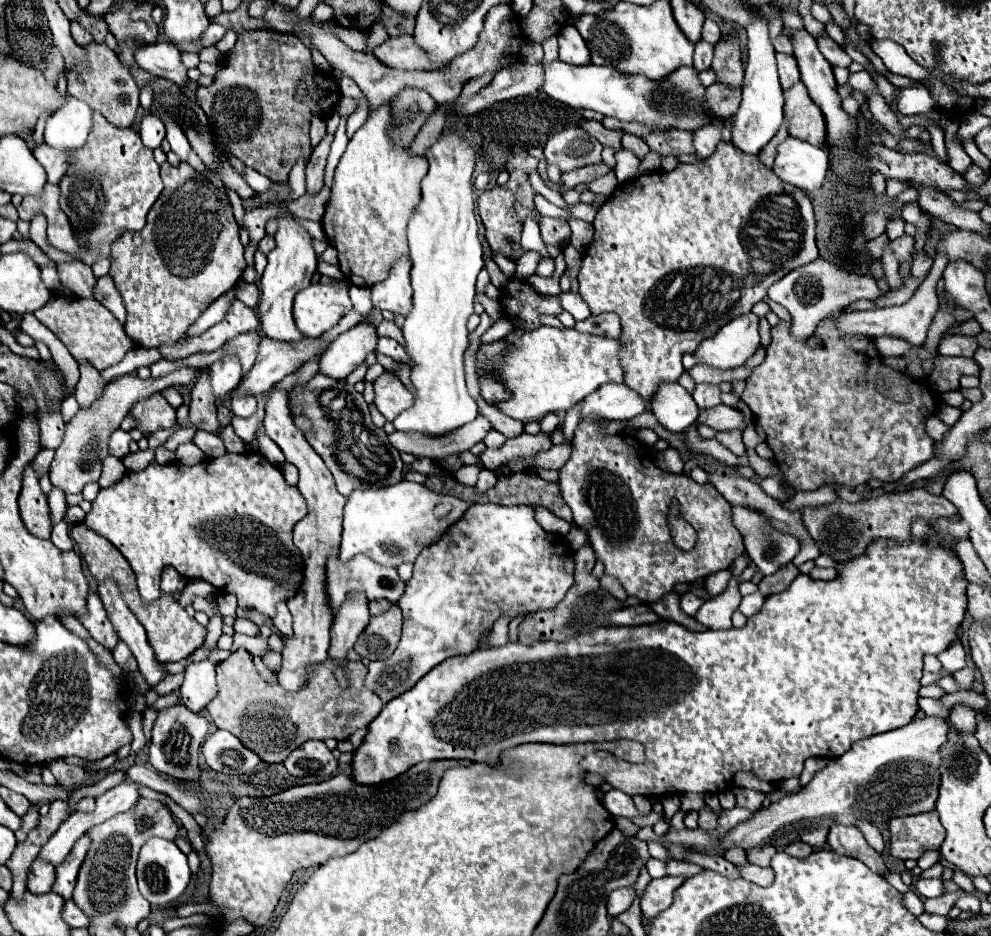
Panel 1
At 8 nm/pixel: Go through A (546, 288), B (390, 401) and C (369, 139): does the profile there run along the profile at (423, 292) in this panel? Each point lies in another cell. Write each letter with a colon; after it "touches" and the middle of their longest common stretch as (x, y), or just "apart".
A: apart
B: touches (405, 409)
C: touches (418, 204)

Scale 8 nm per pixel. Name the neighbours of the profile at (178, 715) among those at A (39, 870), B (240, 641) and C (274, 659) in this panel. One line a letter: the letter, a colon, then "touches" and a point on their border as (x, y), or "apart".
A: apart
B: apart
C: apart

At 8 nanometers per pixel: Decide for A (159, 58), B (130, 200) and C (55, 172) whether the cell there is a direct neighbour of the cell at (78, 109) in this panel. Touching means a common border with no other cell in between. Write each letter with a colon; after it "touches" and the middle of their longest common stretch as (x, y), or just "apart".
A: apart
B: touches (87, 135)
C: touches (55, 147)

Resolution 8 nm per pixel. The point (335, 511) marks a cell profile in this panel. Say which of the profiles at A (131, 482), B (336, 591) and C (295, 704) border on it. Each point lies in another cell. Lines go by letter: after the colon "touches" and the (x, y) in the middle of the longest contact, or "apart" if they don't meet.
A: touches (294, 542)
B: touches (324, 583)
C: touches (307, 681)

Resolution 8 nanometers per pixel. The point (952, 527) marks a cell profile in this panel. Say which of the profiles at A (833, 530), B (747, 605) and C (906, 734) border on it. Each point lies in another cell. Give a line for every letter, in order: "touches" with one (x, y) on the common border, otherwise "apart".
A: touches (875, 539)
B: touches (759, 609)
C: touches (872, 736)

